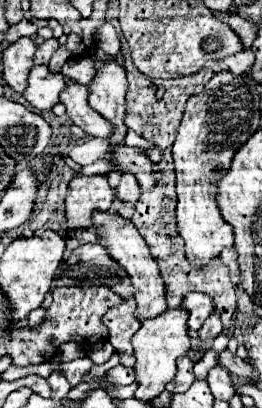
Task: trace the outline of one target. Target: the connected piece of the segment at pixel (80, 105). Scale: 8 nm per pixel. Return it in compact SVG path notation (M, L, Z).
M68 82L66 88L60 92L60 102L66 106L66 114L72 118L72 122L78 124L86 134L110 140L114 124L110 124L110 120L106 120L102 114L94 112L88 106L86 86Z

